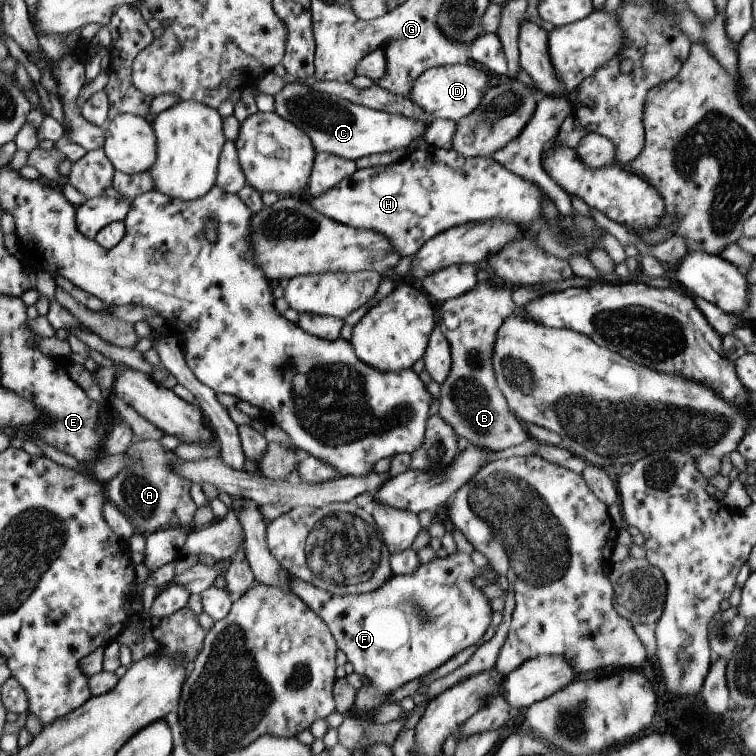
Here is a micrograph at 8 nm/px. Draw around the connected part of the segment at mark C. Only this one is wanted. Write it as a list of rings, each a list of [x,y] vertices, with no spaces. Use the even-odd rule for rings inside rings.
[[[297,81],[286,84],[274,95],[274,102],[274,113],[304,130],[317,153],[333,154],[348,160],[356,161],[373,153],[382,154],[398,148],[406,150],[414,140],[424,136],[427,128],[420,120],[355,105],[351,100],[314,90]]]

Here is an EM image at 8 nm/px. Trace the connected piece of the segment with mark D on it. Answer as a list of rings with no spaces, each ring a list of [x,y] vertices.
[[[467,63],[439,66],[426,70],[424,74],[420,74],[420,78],[416,78],[409,99],[436,119],[458,122],[462,118],[468,118],[478,108],[480,100],[489,89],[488,82],[488,75],[484,70],[469,66]]]

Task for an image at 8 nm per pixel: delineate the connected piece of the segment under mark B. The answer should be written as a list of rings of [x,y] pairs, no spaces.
[[[494,280],[478,282],[476,288],[468,290],[466,294],[460,294],[439,305],[439,317],[437,326],[448,340],[451,349],[451,370],[444,383],[440,386],[440,408],[437,416],[444,420],[459,437],[468,440],[470,446],[484,449],[490,452],[498,452],[512,446],[520,446],[530,438],[524,424],[510,411],[504,394],[498,387],[495,371],[492,363],[494,346],[500,326],[517,310],[517,305],[512,300],[512,291],[499,287]]]

